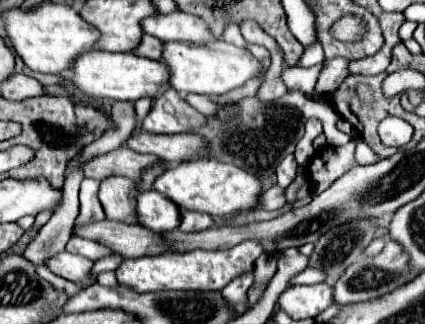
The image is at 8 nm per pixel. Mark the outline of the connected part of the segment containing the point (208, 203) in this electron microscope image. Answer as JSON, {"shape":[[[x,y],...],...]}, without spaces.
{"shape":[[[215,159],[189,161],[173,169],[167,169],[163,175],[155,179],[153,189],[169,197],[181,209],[207,213],[211,217],[231,217],[235,213],[251,211],[259,205],[259,199],[261,199],[261,181],[255,175],[247,173],[245,169],[237,165],[221,163]]]}

